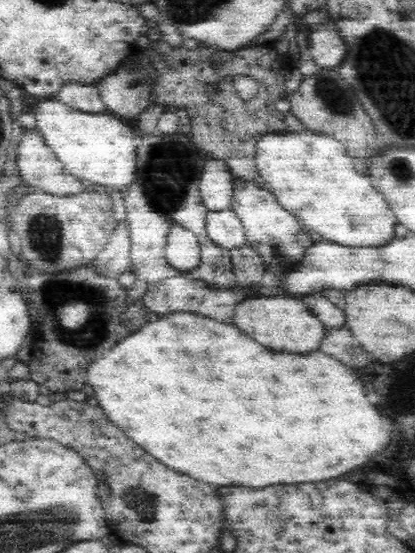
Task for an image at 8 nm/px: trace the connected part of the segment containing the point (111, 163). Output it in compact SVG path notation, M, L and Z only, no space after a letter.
M55 96L39 98L39 102L31 104L29 112L33 114L35 128L43 142L78 180L89 180L112 189L124 188L133 180L136 156L133 130L120 118L108 113L83 114Z

